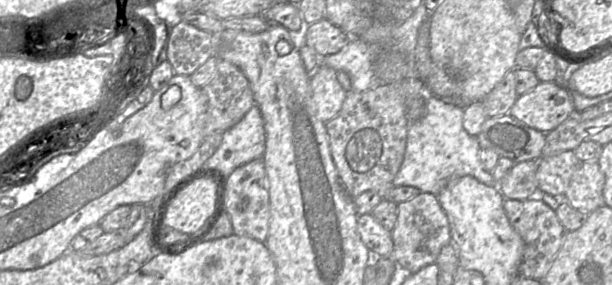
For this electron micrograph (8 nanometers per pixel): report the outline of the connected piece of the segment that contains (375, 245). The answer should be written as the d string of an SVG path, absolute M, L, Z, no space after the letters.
M372 213L359 215L357 230L362 242L375 256L392 256L393 240L391 231L382 226Z

